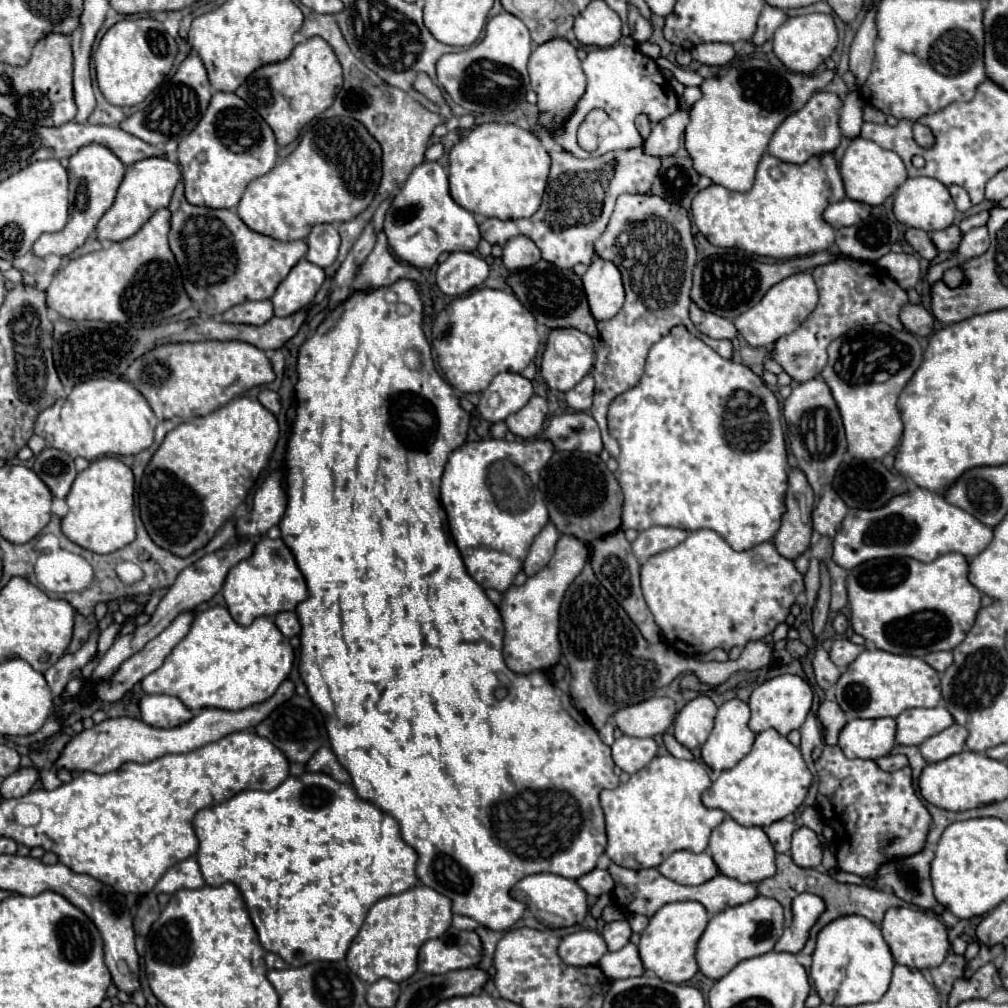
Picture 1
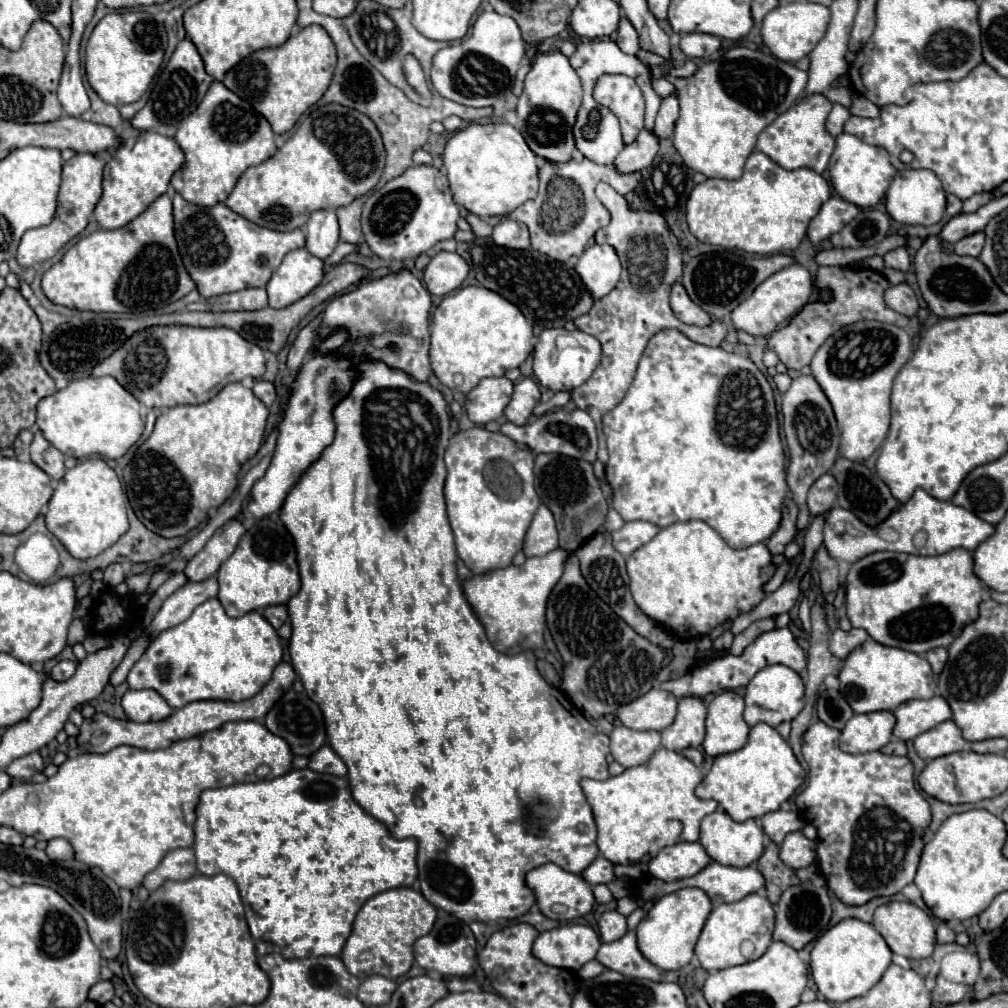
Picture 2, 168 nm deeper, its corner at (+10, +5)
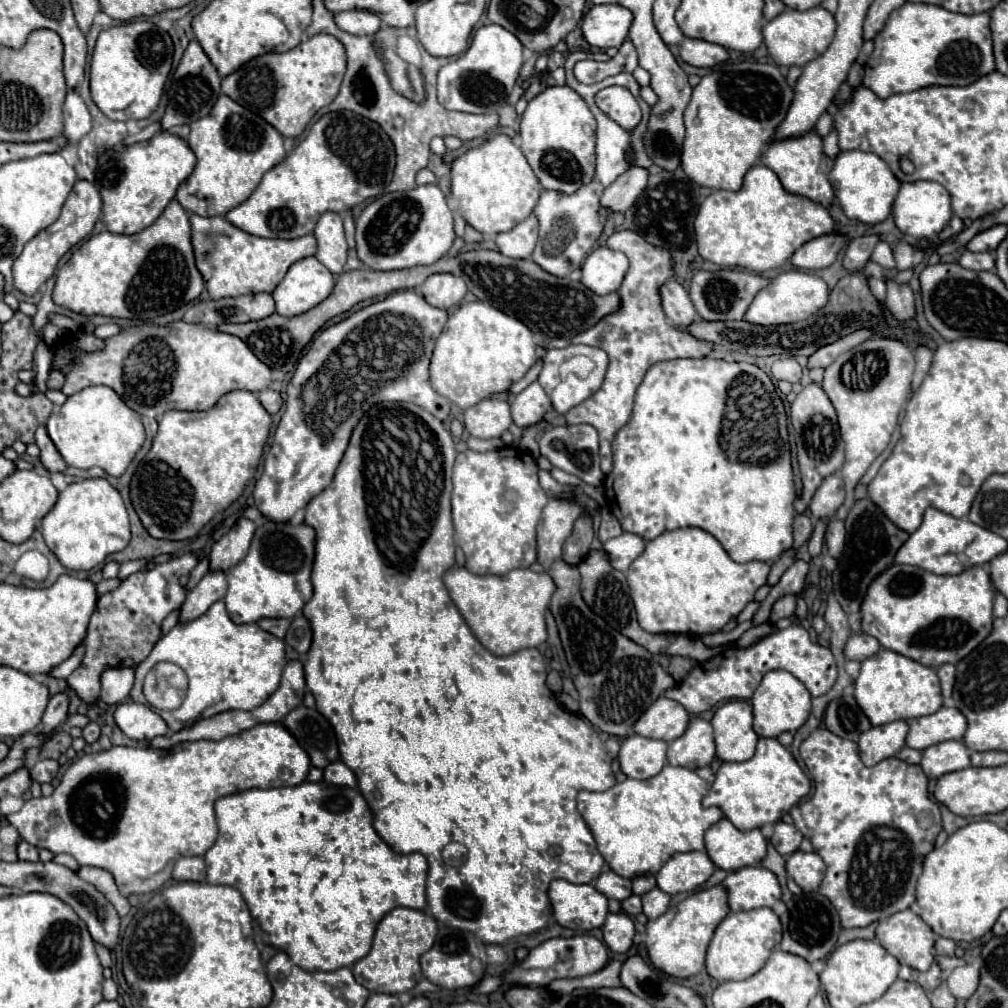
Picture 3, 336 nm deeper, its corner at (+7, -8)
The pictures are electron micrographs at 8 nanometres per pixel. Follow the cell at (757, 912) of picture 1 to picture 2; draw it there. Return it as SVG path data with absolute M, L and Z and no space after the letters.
M750 894L738 902L720 904L712 908L706 920L706 926L696 944L696 958L708 972L746 964L750 960L760 958L766 952L772 940L772 930L774 930L774 908L770 900L766 900L764 896Z

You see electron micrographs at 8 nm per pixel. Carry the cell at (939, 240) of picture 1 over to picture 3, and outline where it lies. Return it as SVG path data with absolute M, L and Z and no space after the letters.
M993 225L993 227L977 233L967 243L967 249L969 251L989 251L989 253L993 253L997 249L997 245L1003 241L1005 235L1007 235L1007 225Z

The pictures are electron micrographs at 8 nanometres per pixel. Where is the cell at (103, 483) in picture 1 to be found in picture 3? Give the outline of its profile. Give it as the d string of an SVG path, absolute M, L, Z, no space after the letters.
M83 479L67 485L55 507L43 517L41 533L47 547L57 559L73 571L87 571L103 563L107 555L117 553L129 545L129 517L125 503L107 479Z

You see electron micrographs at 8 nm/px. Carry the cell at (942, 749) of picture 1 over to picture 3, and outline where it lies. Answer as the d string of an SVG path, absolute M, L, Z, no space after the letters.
M943 741L937 745L931 745L923 751L921 769L927 777L941 777L951 771L967 769L971 765L969 751L963 745L963 741Z

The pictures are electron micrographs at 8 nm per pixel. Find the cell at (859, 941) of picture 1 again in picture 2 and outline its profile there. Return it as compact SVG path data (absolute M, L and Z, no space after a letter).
M842 920L826 930L814 944L810 956L810 972L818 992L830 1002L846 1002L864 996L884 974L892 962L892 952L872 924L862 920Z

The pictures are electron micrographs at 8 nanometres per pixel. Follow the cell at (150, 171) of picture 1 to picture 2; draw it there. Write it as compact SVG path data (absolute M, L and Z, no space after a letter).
M134 130L134 134L122 140L122 144L114 150L114 158L110 158L104 166L104 178L102 178L104 192L94 210L98 224L106 230L112 230L112 228L122 228L124 224L134 220L158 196L162 196L168 190L172 174L182 164L184 164L184 152L174 138L162 136L152 130L146 132Z

